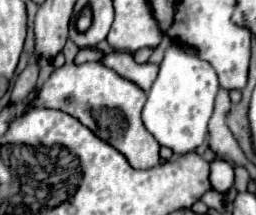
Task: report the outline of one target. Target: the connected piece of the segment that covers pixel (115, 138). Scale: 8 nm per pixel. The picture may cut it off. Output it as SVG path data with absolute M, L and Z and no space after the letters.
M71 61L55 69L51 77L43 83L43 87L37 89L35 95L21 105L21 109L25 113L33 107L47 107L69 113L85 127L89 127L101 141L109 143L119 153L123 153L133 169L151 169L157 165L157 161L161 161L161 157L159 157L159 143L153 139L153 135L149 135L149 131L141 121L143 105L145 105L145 91L141 91L133 81L121 77L111 67L99 61L83 65Z

